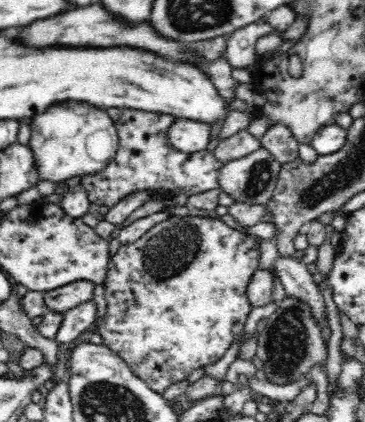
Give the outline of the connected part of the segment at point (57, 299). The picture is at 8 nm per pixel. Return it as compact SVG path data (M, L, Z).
M76 281L54 290L43 292L46 309L64 314L79 304L92 301L95 283L90 281Z

